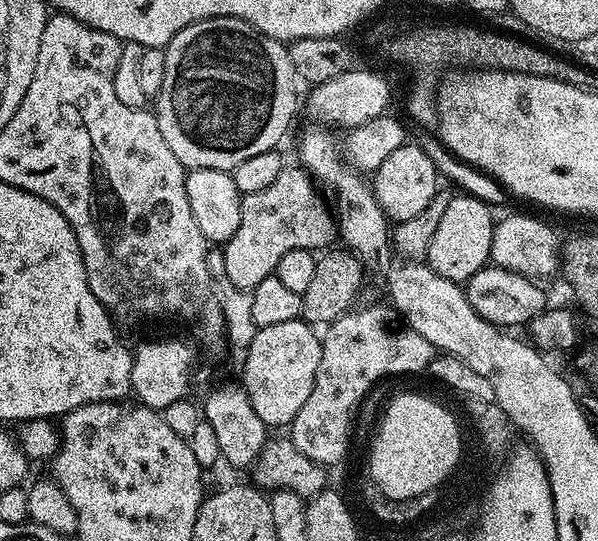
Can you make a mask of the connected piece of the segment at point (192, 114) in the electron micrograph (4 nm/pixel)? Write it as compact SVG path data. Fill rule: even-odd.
M218 16L217 18L209 18L208 20L198 20L189 26L185 26L185 30L181 30L167 43L167 47L163 49L165 54L165 82L161 82L161 90L153 104L155 121L161 130L161 138L165 138L169 150L173 150L173 154L177 154L177 158L183 163L184 169L208 168L209 170L221 170L222 172L231 172L237 166L241 166L241 162L245 162L245 158L253 158L257 154L265 154L280 147L279 143L283 140L283 135L291 128L291 123L295 120L295 111L301 108L301 92L295 89L297 85L297 77L295 75L295 67L293 62L289 62L289 54L287 53L287 44L282 40L274 40L265 34L261 34L251 24L246 24L243 20L237 18L229 18L228 16Z

